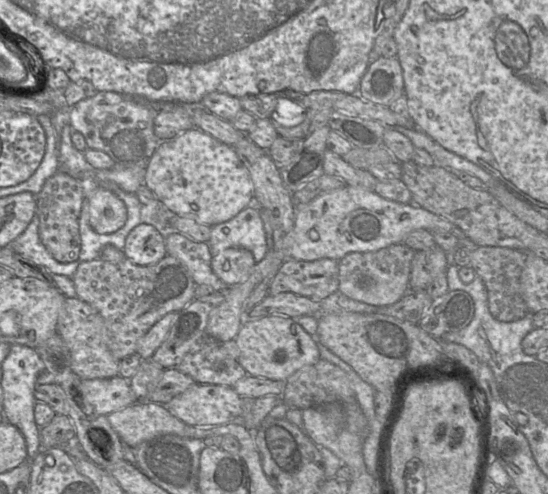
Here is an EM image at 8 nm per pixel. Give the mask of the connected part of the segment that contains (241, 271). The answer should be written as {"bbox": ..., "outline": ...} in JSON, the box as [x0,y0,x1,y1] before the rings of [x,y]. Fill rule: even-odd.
{"bbox":[211,247,254,286],"outline":[[[237,247],[224,249],[211,259],[212,271],[228,286],[243,282],[251,273],[254,264],[252,253]]]}

